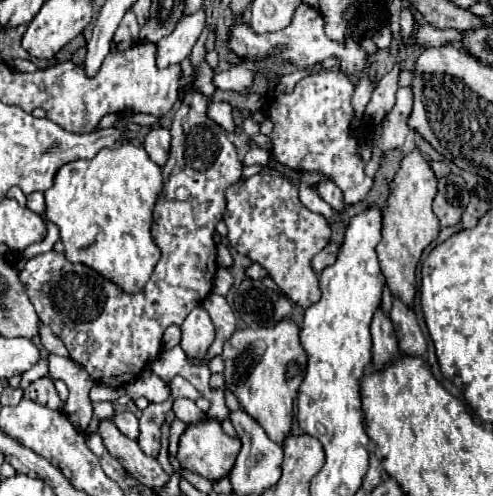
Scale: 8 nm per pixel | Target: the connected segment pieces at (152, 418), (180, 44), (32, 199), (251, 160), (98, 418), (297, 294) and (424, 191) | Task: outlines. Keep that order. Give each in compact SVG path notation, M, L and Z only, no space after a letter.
M167 399L165 403L151 403L147 409L143 409L139 419L141 435L137 443L141 445L143 453L149 457L157 457L161 449L161 421L165 417L165 411L173 407L173 399Z
M205 7L197 9L191 15L185 15L177 29L157 45L157 65L169 67L173 63L181 63L193 49L205 27Z
M31 193L31 195L27 195L27 207L31 209L31 211L35 211L35 213L39 213L39 215L43 215L43 211L45 211L45 201L43 201L43 193Z
M259 147L249 149L249 151L247 151L247 155L243 157L243 165L245 165L245 167L249 167L249 165L257 165L257 163L267 165L267 163L269 163L269 151L259 149Z
M111 401L93 402L93 419L89 423L89 429L97 429L103 419L111 419L115 415L115 405Z
M259 173L251 177L241 177L235 185L227 187L225 201L227 201L227 207L223 213L223 221L229 229L229 235L227 235L229 245L237 253L249 257L253 263L259 263L269 273L269 277L279 285L279 289L299 307L307 309L313 303L317 303L321 297L321 291L319 291L317 275L311 267L311 259L331 241L331 231L325 217L305 209L297 197L297 187L285 177L275 173Z
M419 147L409 151L399 165L399 171L389 187L389 197L383 209L383 229L381 241L377 245L377 255L381 263L381 271L385 275L387 285L393 295L403 303L413 305L415 297L415 269L421 259L423 249L437 239L439 221L431 209L431 203L437 195L437 177L429 165L429 161L421 155Z

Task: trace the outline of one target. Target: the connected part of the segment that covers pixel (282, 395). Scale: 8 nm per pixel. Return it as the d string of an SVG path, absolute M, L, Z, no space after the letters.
M283 319L273 327L237 329L223 347L225 361L225 387L229 387L241 407L265 425L269 437L281 443L293 421L293 401L299 393L299 385L305 379L307 353L299 343L299 325L293 319Z

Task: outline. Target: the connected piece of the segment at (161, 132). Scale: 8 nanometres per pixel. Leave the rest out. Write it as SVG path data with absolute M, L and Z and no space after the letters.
M161 125L151 127L151 131L145 135L143 147L145 147L145 151L149 153L149 157L157 165L165 165L165 157L169 157L169 141L171 141L169 129L161 127Z

